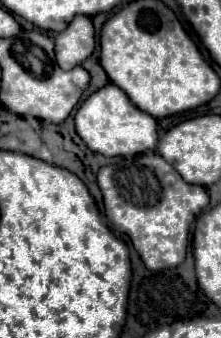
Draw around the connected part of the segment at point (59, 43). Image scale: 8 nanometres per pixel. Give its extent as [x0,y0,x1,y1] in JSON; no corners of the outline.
[55,16,95,70]

